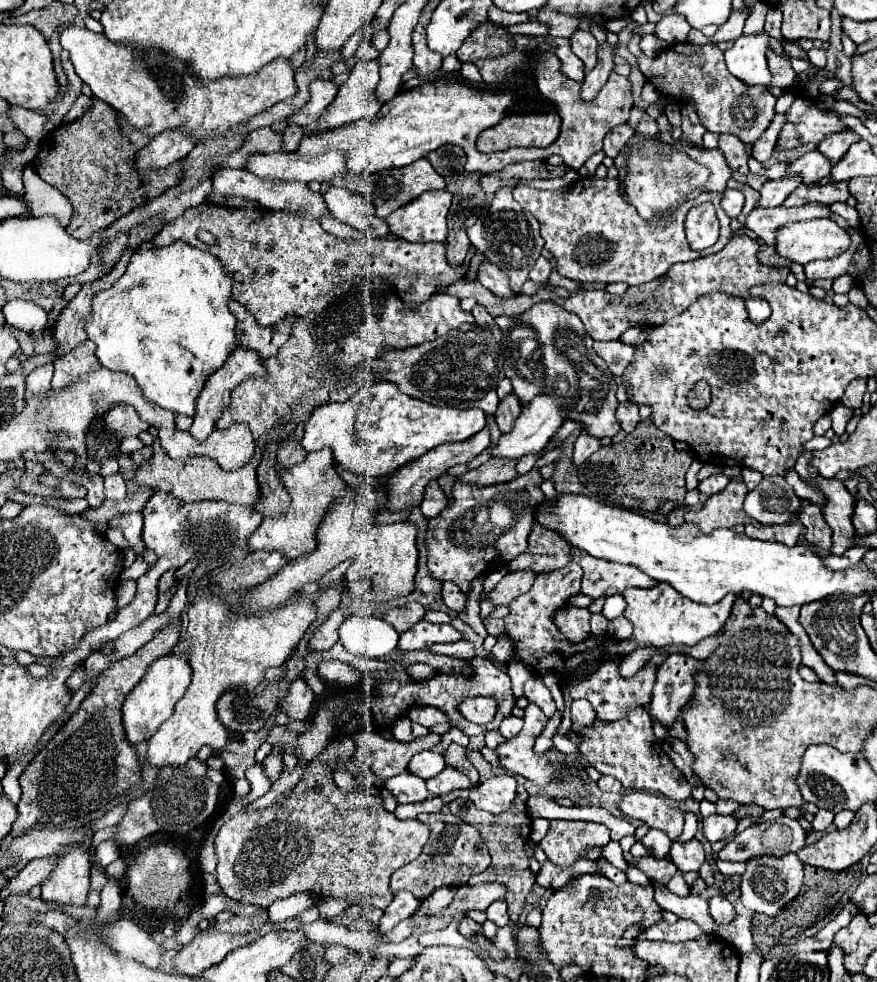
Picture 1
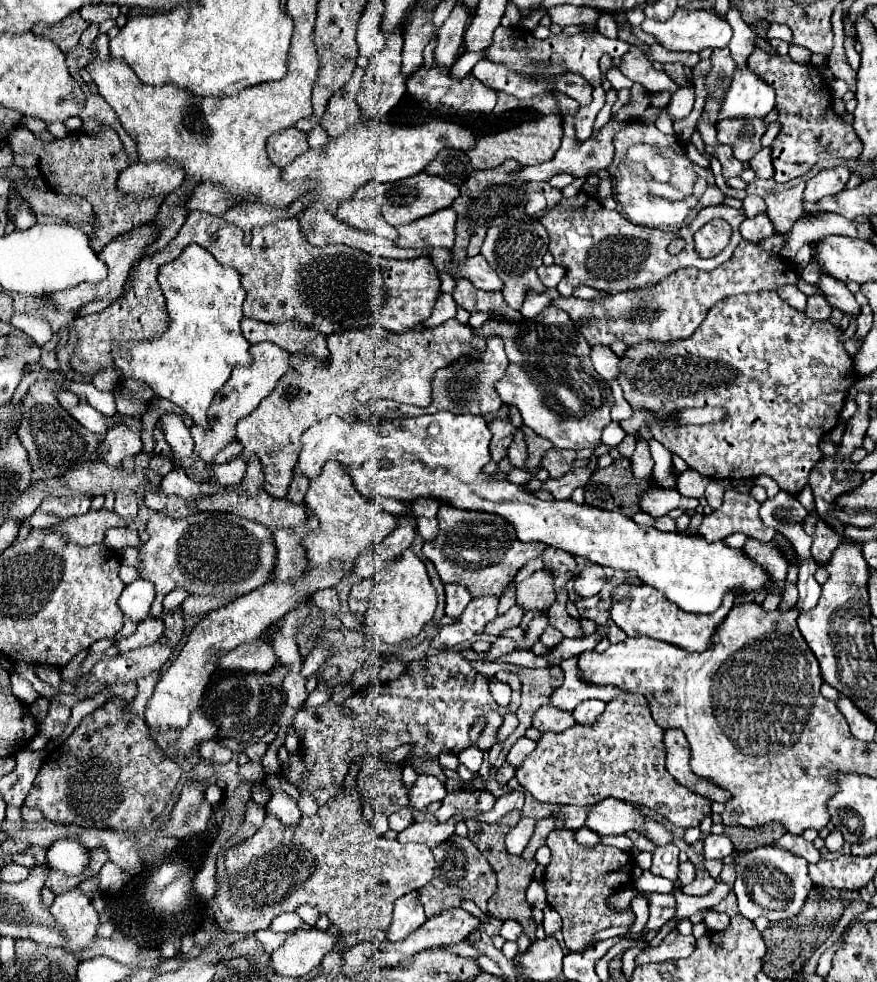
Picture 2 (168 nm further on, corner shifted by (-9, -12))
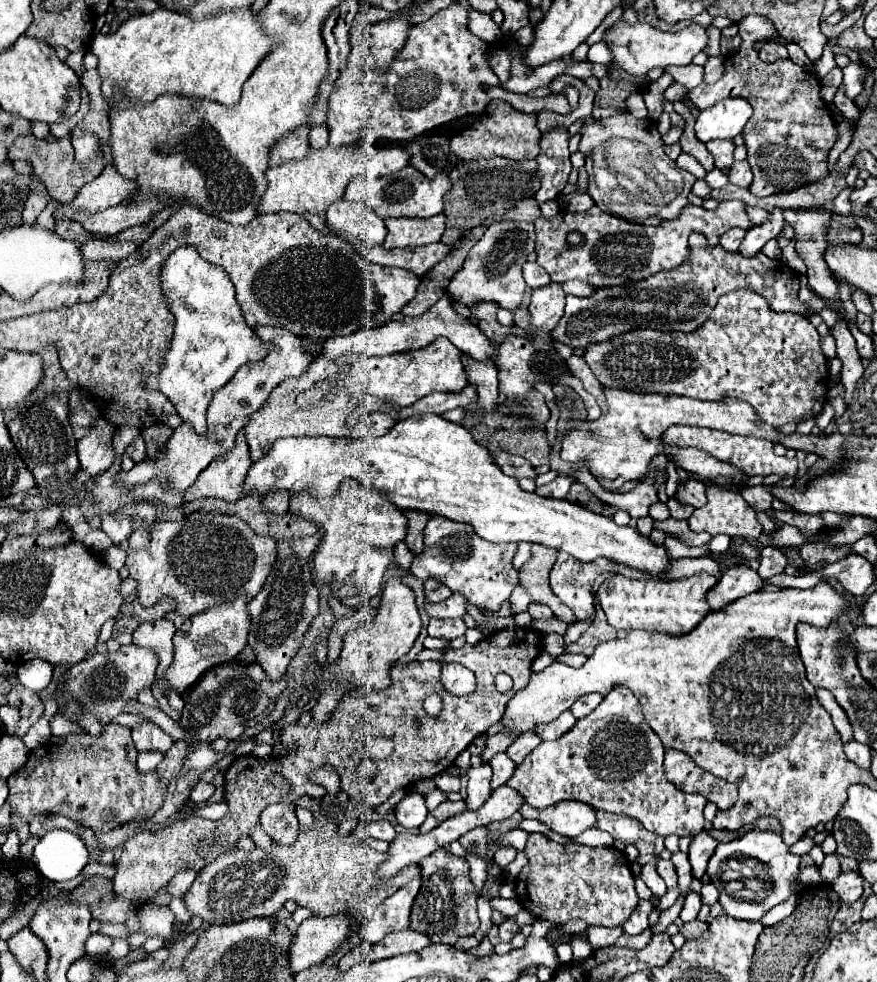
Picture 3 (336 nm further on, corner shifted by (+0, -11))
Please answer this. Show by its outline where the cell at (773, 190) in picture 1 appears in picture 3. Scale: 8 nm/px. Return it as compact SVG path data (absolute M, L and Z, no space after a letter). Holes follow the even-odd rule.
M730 229L730 231L726 231L726 233L720 237L720 245L722 245L724 249L728 249L728 251L738 251L740 241L744 239L744 235L746 235L744 229Z

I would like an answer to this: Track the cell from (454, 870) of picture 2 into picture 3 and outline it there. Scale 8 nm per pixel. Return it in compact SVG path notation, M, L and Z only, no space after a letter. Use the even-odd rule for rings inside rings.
M440 847L436 853L424 857L422 867L422 887L414 901L410 915L410 929L418 929L420 933L430 935L434 943L450 943L454 945L458 937L472 935L480 921L476 915L476 899L474 883L470 879L470 865L466 857L456 857L450 849Z

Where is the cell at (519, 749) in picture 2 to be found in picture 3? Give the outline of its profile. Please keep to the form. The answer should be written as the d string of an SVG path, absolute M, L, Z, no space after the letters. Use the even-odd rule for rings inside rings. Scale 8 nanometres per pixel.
M506 751L496 753L496 755L492 757L492 761L490 761L490 767L492 767L492 771L494 771L494 775L492 775L492 787L494 787L494 789L500 787L500 785L504 785L504 783L512 777L512 773L514 773L514 769L516 769L514 761L508 757Z

